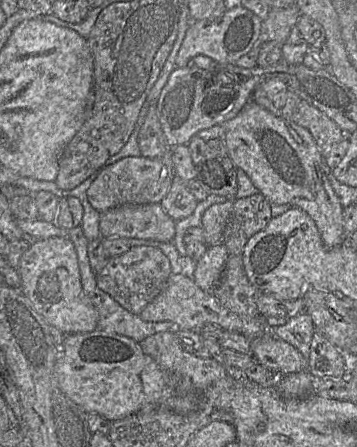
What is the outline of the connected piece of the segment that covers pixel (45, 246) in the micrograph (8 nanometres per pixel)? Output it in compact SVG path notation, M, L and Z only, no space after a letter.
M52 237L31 243L16 270L21 279L20 291L49 325L65 335L98 329L99 315L82 289L76 249L68 237Z

